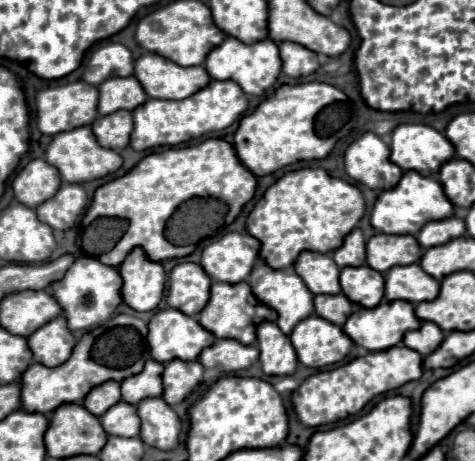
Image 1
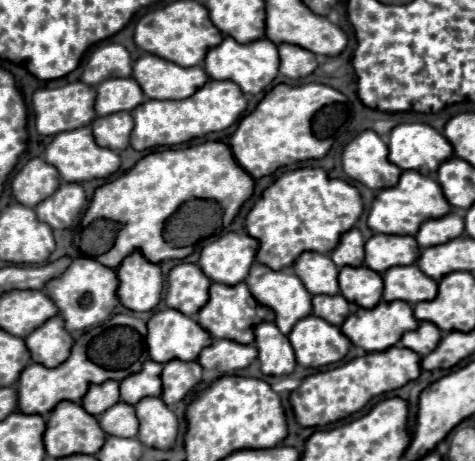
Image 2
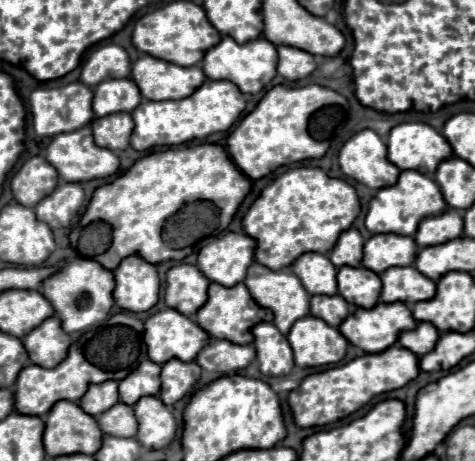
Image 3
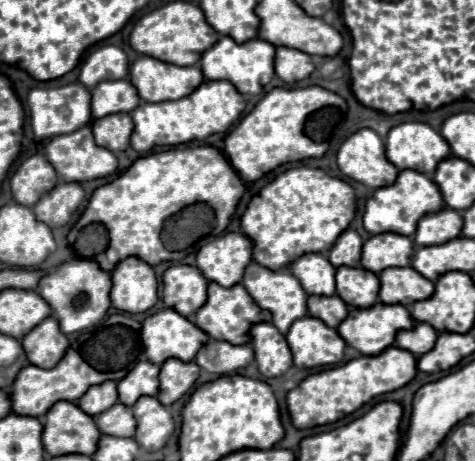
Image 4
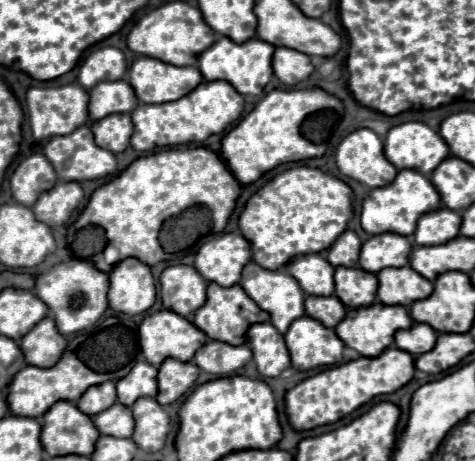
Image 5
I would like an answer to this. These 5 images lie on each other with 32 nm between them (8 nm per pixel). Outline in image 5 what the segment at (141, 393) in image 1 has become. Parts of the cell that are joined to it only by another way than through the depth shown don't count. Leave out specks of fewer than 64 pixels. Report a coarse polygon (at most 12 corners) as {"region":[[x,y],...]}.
{"region":[[140,360],[116,382],[118,402],[156,396],[158,368]]}

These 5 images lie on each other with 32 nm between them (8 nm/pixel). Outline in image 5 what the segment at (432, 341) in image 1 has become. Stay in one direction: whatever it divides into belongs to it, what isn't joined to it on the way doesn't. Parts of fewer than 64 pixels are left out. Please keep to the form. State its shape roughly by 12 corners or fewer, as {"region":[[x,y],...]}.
{"region":[[414,324],[396,332],[394,344],[414,356],[434,348],[436,330]]}

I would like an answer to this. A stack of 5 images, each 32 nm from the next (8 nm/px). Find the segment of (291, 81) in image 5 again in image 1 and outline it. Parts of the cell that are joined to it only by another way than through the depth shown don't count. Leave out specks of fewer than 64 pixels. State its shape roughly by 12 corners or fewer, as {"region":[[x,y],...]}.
{"region":[[280,42],[282,72],[292,78],[318,68],[318,54]]}

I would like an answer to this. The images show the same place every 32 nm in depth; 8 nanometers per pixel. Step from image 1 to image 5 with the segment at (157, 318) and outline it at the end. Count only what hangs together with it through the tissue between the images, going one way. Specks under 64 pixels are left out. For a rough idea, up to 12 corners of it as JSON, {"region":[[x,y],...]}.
{"region":[[172,310],[140,324],[142,354],[152,366],[192,360],[208,336]]}

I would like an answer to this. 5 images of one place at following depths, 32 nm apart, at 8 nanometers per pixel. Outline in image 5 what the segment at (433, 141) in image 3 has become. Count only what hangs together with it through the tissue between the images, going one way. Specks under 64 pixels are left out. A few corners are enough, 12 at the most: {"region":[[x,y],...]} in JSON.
{"region":[[404,122],[384,152],[398,170],[426,176],[450,156],[424,122]]}

